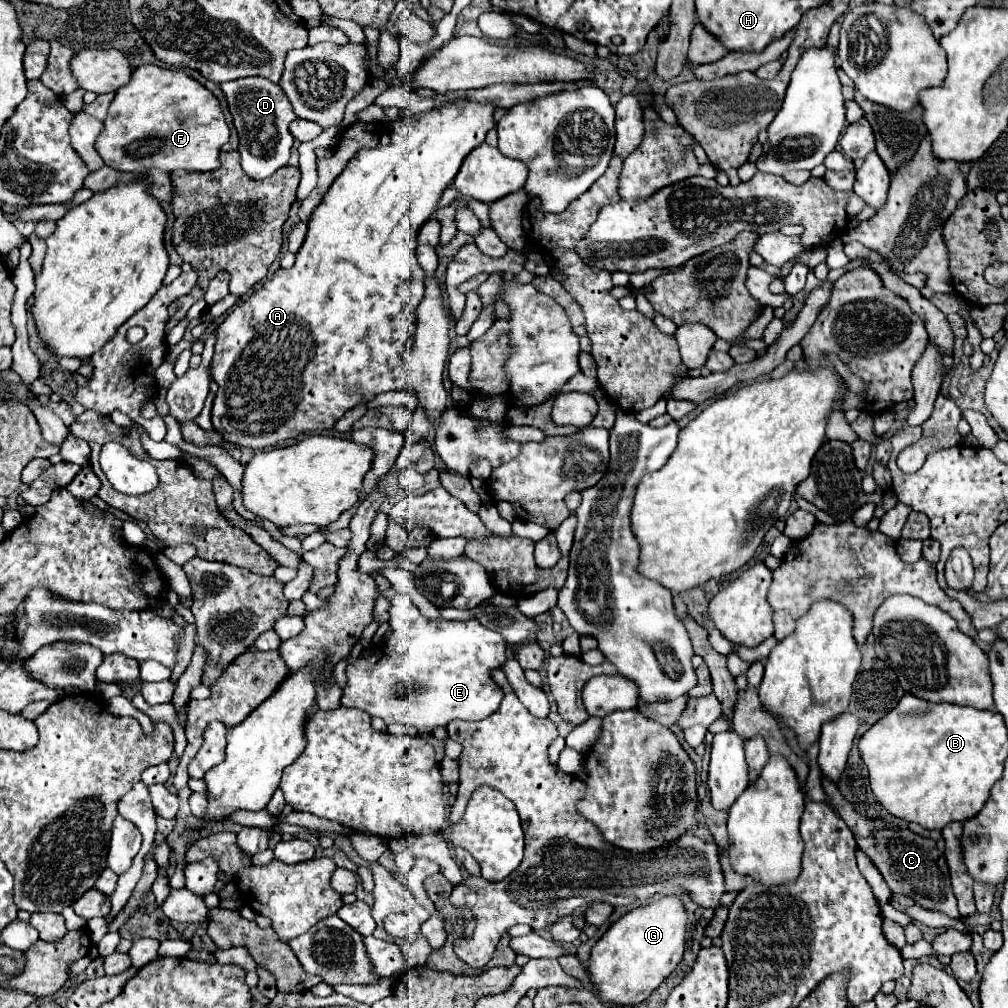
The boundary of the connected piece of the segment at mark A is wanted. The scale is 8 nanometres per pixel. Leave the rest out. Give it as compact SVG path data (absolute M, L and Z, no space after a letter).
M455 99L447 105L433 107L425 113L407 115L407 117L395 121L391 127L391 141L385 147L375 147L375 149L363 147L349 159L343 173L339 173L335 177L335 181L323 195L321 203L313 209L313 213L307 221L307 237L295 255L295 265L291 269L279 267L275 271L275 275L263 283L261 289L257 289L255 293L245 297L241 303L237 303L227 313L227 317L215 327L217 341L215 341L215 355L211 361L211 375L217 381L219 391L213 401L211 419L213 419L215 431L223 437L223 441L233 443L237 447L251 447L251 449L273 447L287 439L295 439L303 433L321 433L321 431L333 429L335 421L341 419L349 409L371 401L379 393L411 391L411 385L403 375L403 355L405 355L405 343L409 341L409 337L415 329L415 307L419 305L419 301L423 297L423 279L425 279L425 273L419 267L417 253L415 253L417 233L419 233L421 225L425 221L429 221L433 217L433 213L437 211L439 199L441 199L445 187L451 185L451 181L455 179L463 159L475 147L479 147L485 141L487 131L495 127L493 113L495 113L495 105L489 101L473 101L473 99L457 101Z

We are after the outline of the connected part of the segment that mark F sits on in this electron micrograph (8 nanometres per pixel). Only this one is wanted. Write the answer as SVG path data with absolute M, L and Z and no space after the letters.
M139 65L129 83L115 93L95 149L105 165L115 171L139 173L157 167L165 173L175 169L205 173L219 167L219 151L227 141L229 127L211 91L179 69Z

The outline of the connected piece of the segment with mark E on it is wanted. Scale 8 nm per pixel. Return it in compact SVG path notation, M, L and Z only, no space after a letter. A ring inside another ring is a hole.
M389 587L385 593L391 601L391 637L387 641L371 645L371 655L357 659L347 665L347 685L343 687L341 705L363 709L371 717L381 717L387 725L403 723L413 725L419 733L431 733L437 727L447 727L453 719L463 721L479 721L495 713L503 699L503 689L493 681L491 669L499 669L505 663L507 641L495 633L485 629L475 619L469 621L443 621L443 619L427 619L419 613L417 605L403 593ZM413 683L413 695L409 693L409 685Z

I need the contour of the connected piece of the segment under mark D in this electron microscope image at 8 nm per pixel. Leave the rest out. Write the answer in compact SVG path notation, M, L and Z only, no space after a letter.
M241 77L235 81L225 81L219 87L227 97L227 105L233 115L233 125L239 133L243 171L249 177L263 179L287 165L291 153L269 153L269 139L293 139L289 133L289 123L295 119L295 113L283 89L265 77Z

